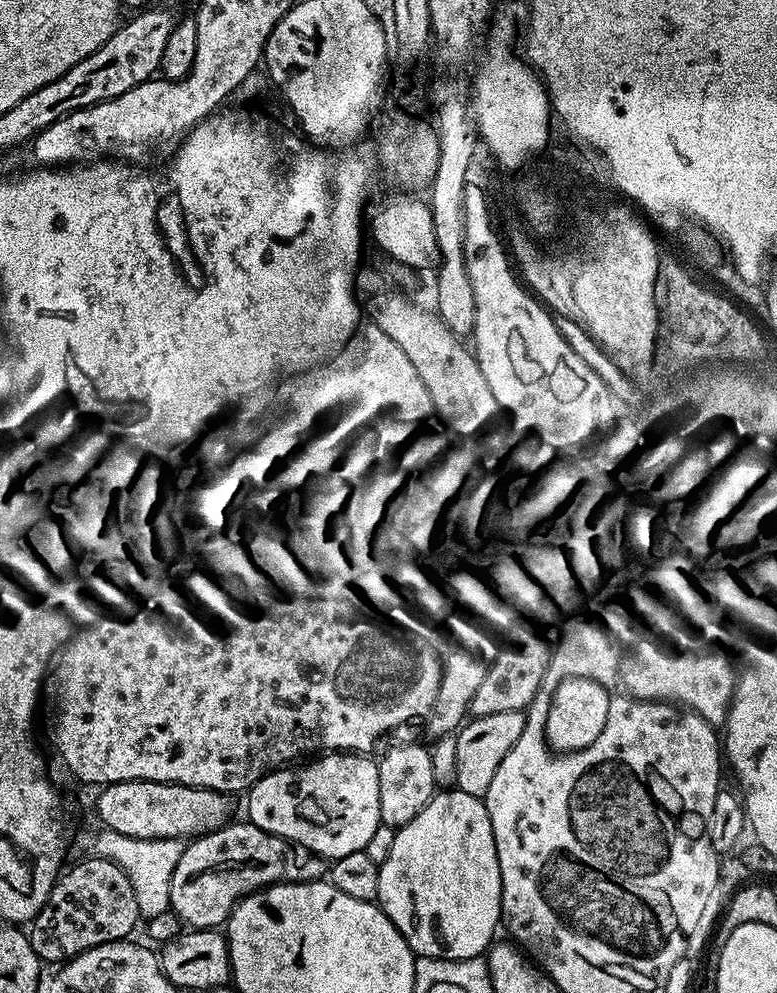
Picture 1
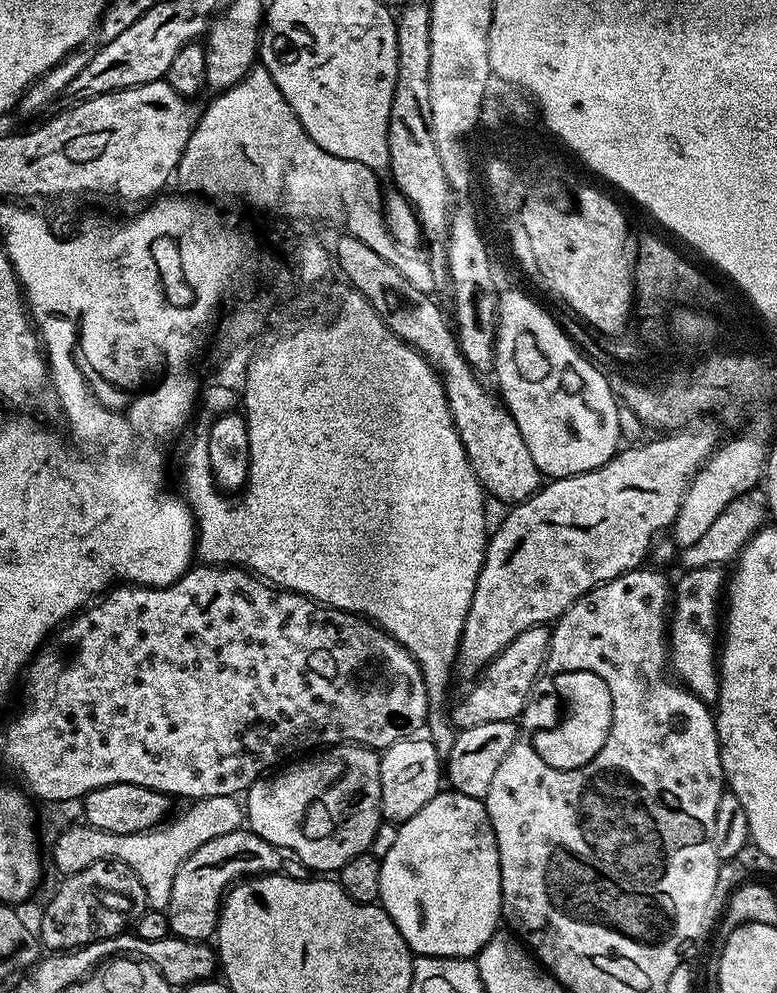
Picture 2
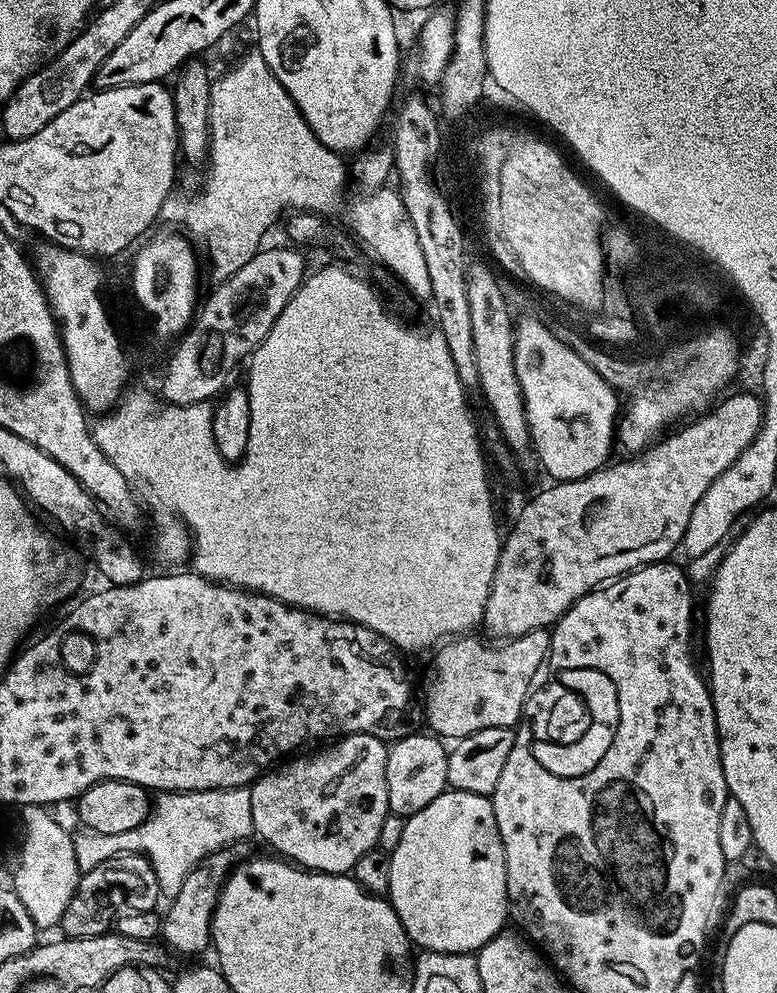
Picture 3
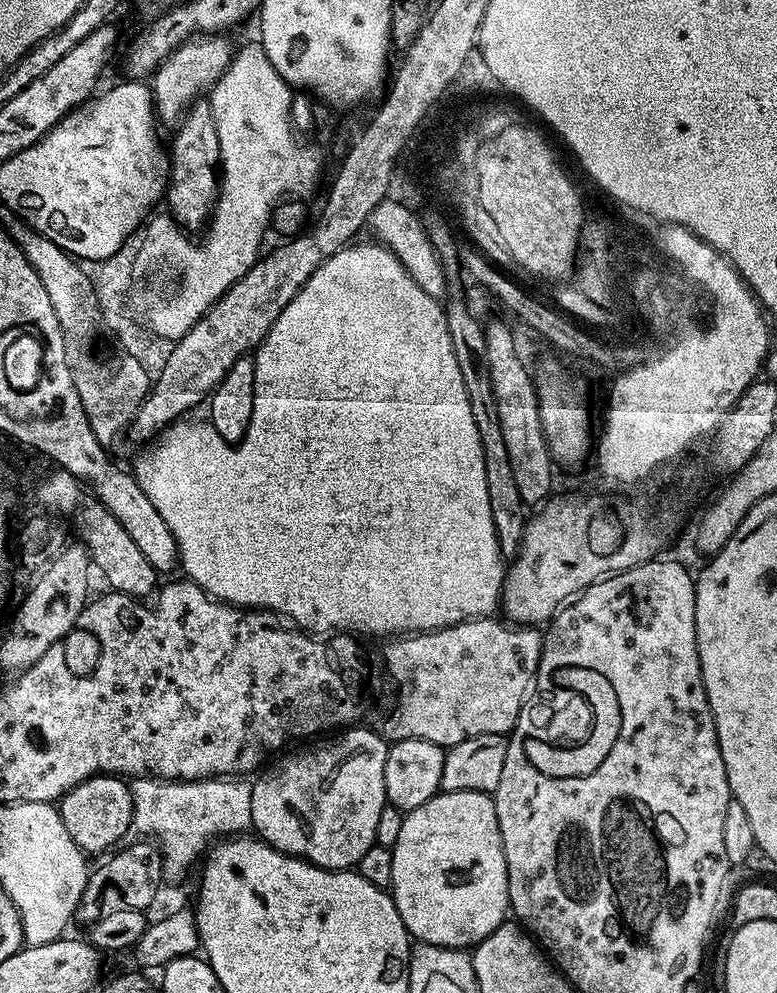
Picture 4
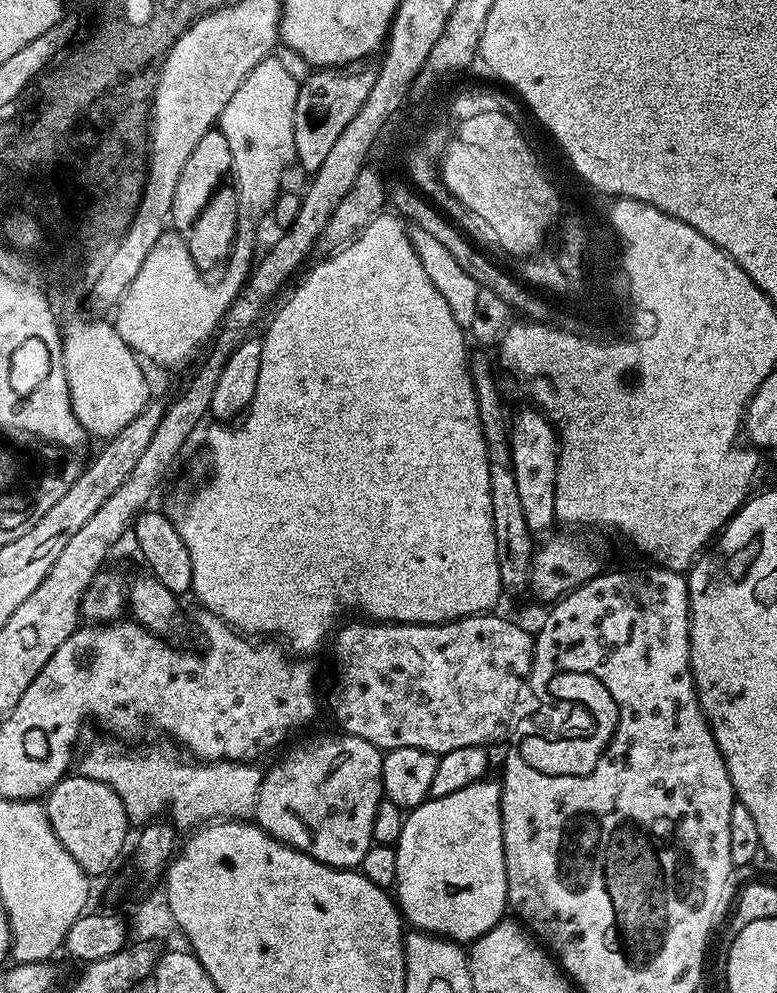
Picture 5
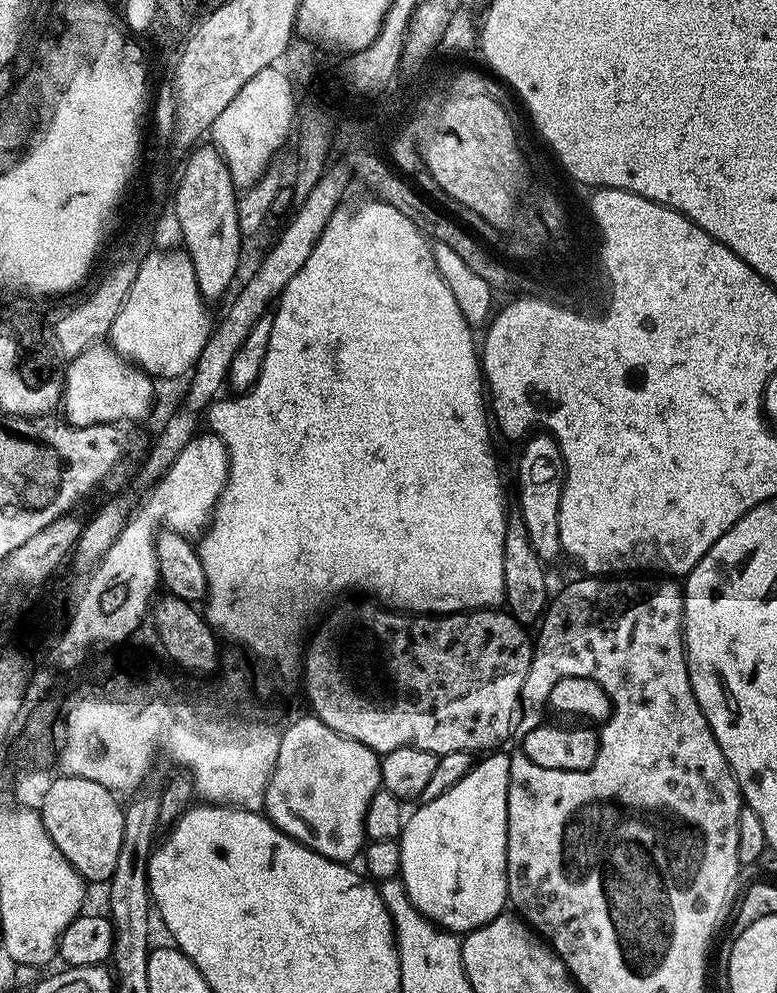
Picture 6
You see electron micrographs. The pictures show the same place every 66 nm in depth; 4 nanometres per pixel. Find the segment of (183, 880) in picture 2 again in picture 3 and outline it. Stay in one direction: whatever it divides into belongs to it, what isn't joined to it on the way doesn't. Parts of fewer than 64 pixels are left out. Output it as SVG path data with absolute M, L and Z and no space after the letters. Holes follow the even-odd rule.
M247 843L229 844L210 854L197 868L190 870L182 882L182 890L171 897L169 906L162 912L159 939L173 953L181 952L184 956L192 956L210 944L212 934L212 911L216 908L216 898L228 875L237 864L249 855ZM248 852L248 853L247 853ZM176 951L176 952L175 952Z

